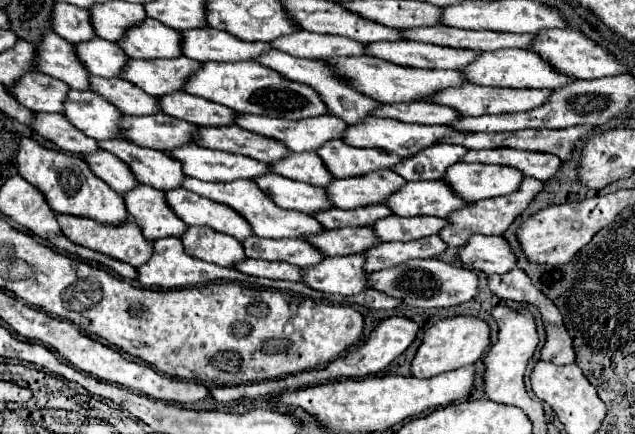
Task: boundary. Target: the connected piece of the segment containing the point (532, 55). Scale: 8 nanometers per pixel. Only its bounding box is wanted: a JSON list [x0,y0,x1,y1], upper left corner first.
[462,48,576,90]

